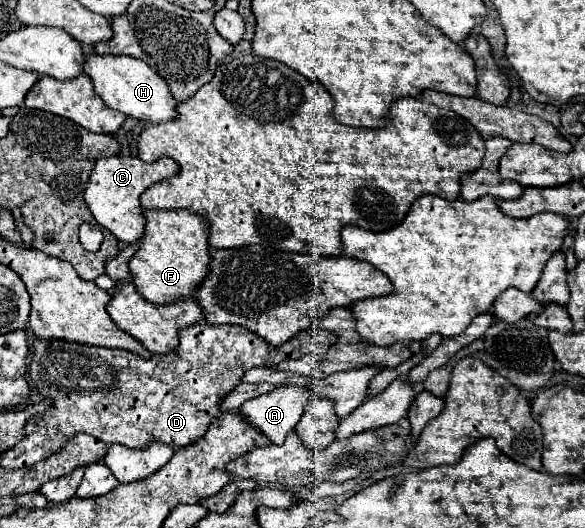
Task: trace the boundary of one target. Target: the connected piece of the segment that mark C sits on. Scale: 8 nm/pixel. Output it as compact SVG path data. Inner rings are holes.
M114 155L108 159L98 159L94 165L94 173L90 175L88 189L84 193L86 205L92 211L94 219L106 227L118 241L124 243L136 243L144 235L146 227L146 217L142 211L140 195L154 183L160 183L164 179L170 179L180 173L178 163L170 157L162 157L154 163L146 163L140 157L124 157L124 155Z

